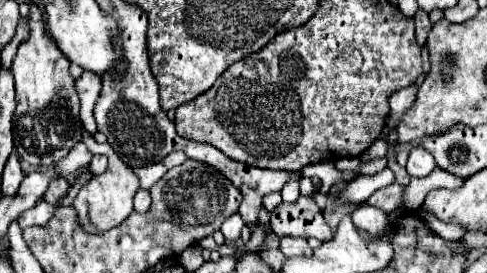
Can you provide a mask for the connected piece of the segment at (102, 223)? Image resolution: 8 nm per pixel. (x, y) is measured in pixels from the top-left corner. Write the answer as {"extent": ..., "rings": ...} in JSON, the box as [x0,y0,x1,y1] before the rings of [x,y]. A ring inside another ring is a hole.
{"extent":[72,129,138,235],"rings":[[[85,129],[82,130],[82,142],[87,149],[93,154],[103,154],[108,157],[108,169],[92,177],[76,195],[72,207],[78,213],[78,225],[82,225],[82,231],[94,235],[94,233],[106,233],[114,225],[120,225],[130,213],[132,213],[132,197],[138,191],[138,177],[130,171],[130,167],[116,155],[108,143],[99,144],[94,137]]]}

